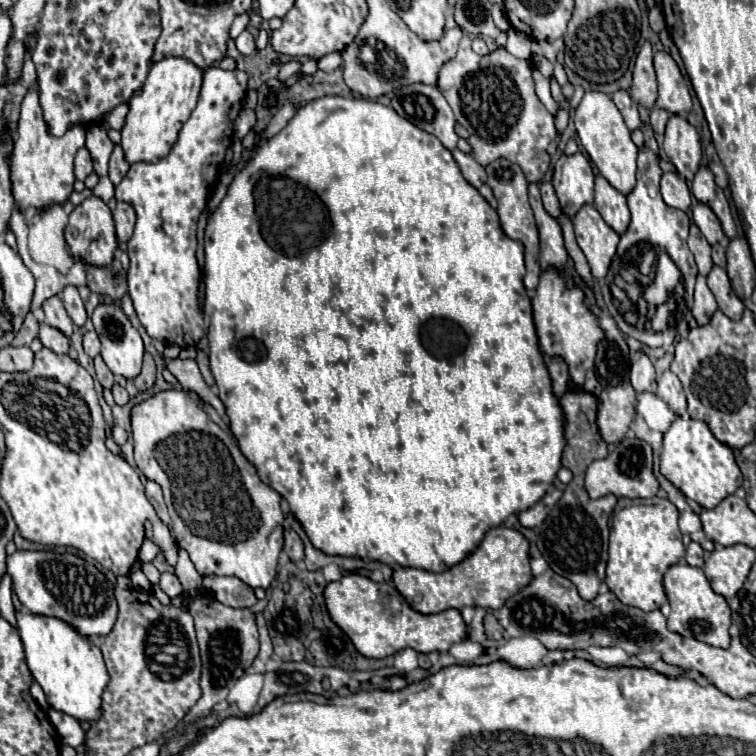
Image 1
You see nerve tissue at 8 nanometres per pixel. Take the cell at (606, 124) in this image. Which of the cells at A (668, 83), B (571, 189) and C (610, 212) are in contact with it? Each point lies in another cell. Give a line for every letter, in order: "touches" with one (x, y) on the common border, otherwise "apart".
A: apart
B: touches (592, 164)
C: touches (611, 185)

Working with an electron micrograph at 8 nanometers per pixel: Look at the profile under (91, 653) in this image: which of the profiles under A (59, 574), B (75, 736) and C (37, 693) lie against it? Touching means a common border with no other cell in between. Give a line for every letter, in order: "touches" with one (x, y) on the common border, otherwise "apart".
A: touches (65, 623)
B: touches (65, 713)
C: touches (43, 692)

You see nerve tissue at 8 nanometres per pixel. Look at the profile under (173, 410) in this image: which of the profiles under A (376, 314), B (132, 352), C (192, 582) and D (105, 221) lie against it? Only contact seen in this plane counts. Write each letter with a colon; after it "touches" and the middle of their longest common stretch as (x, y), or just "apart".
A: touches (255, 467)
B: apart
C: touches (191, 561)
D: apart

